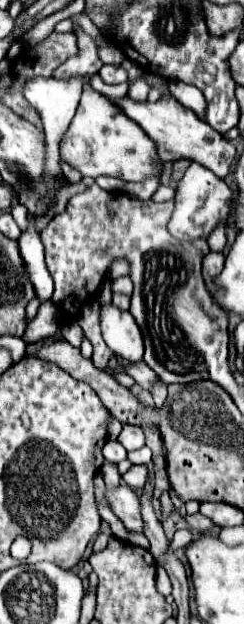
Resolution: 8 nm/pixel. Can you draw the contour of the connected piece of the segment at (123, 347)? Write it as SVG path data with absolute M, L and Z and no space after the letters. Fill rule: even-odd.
M112 303L100 305L100 329L106 345L114 351L114 355L130 361L142 361L142 333L128 311L122 311Z

